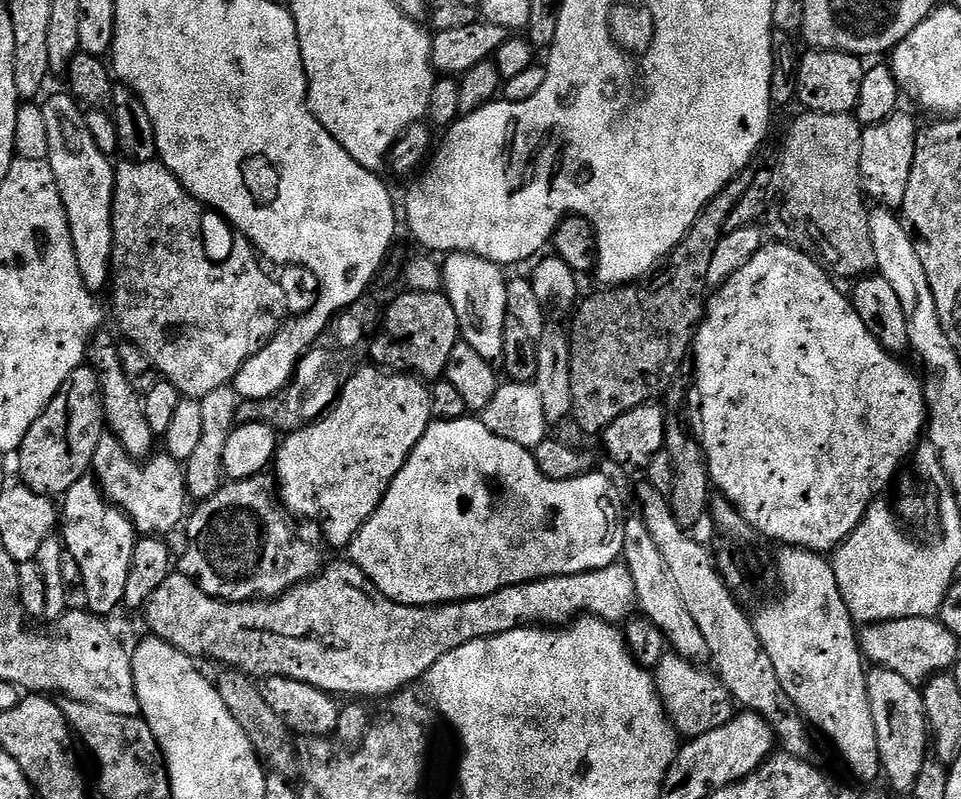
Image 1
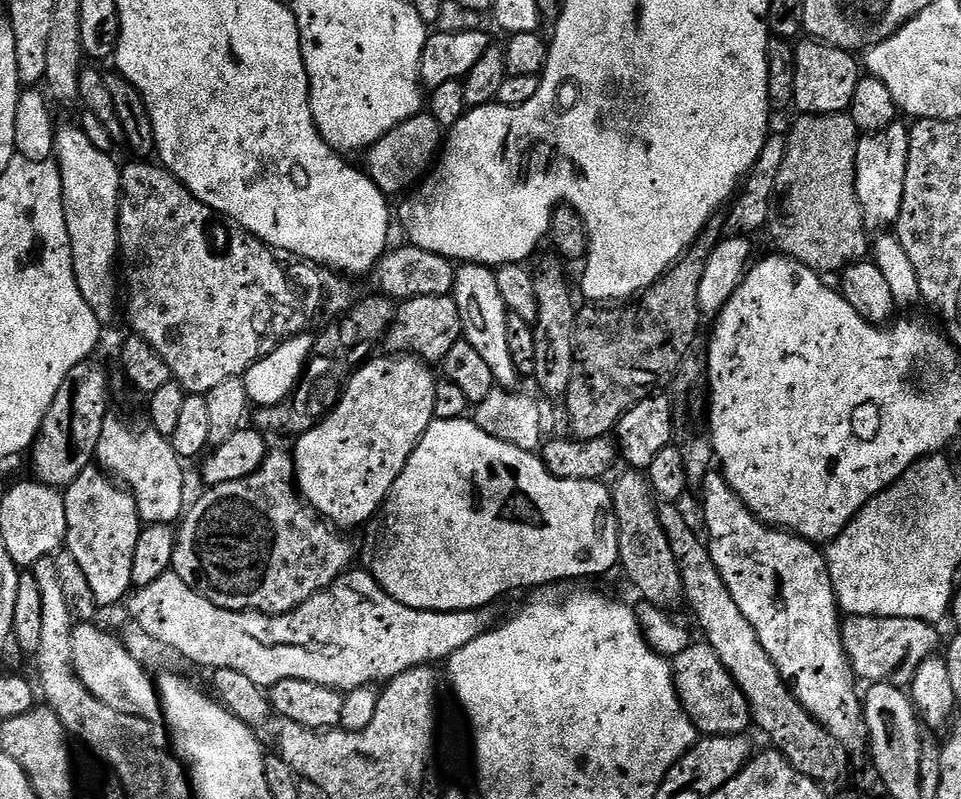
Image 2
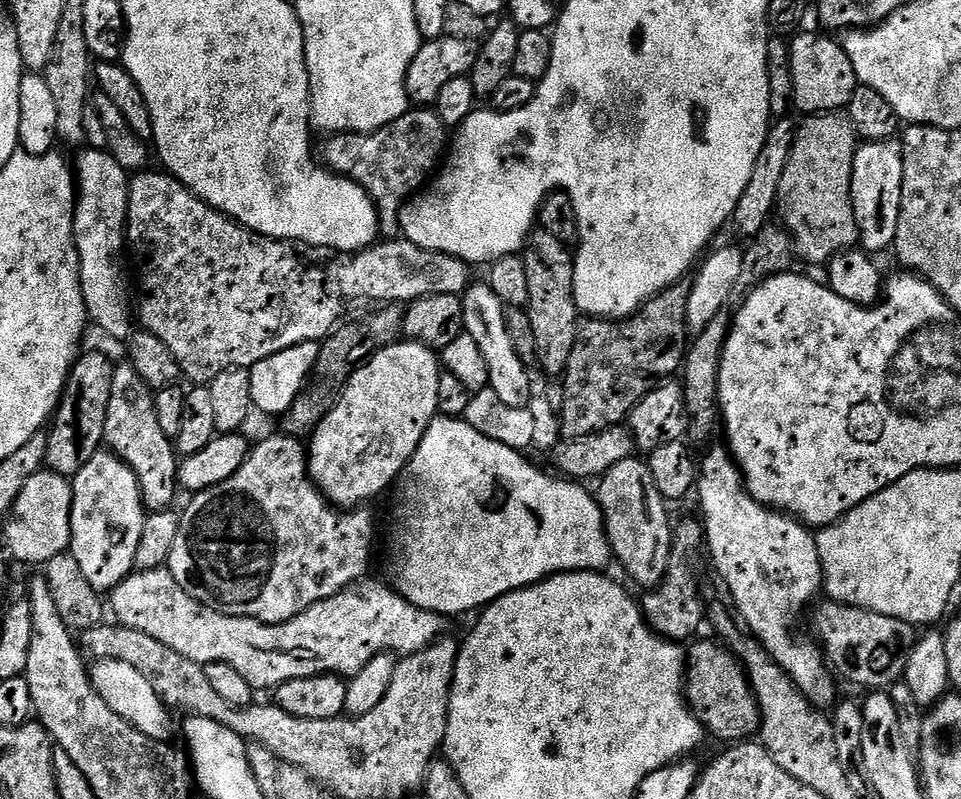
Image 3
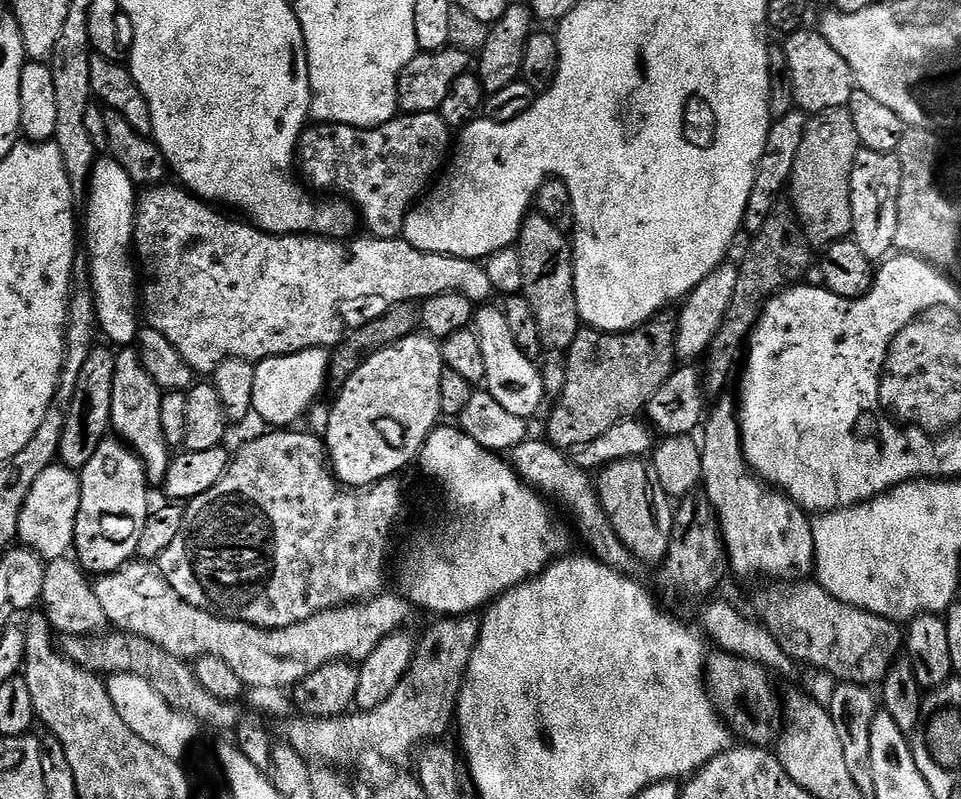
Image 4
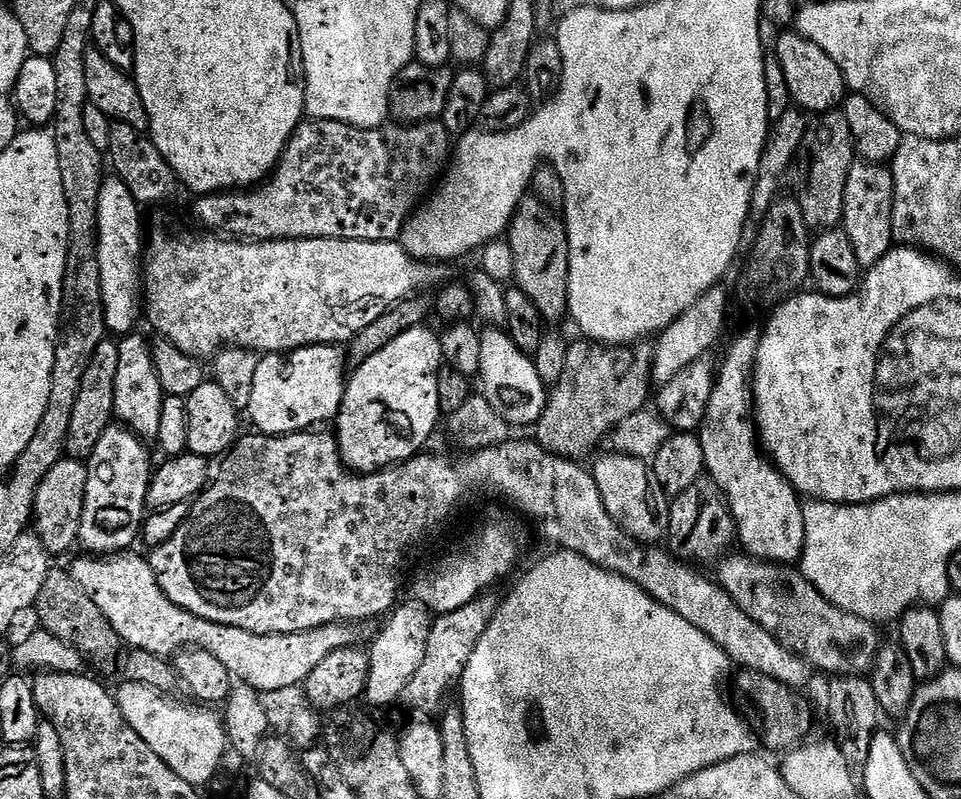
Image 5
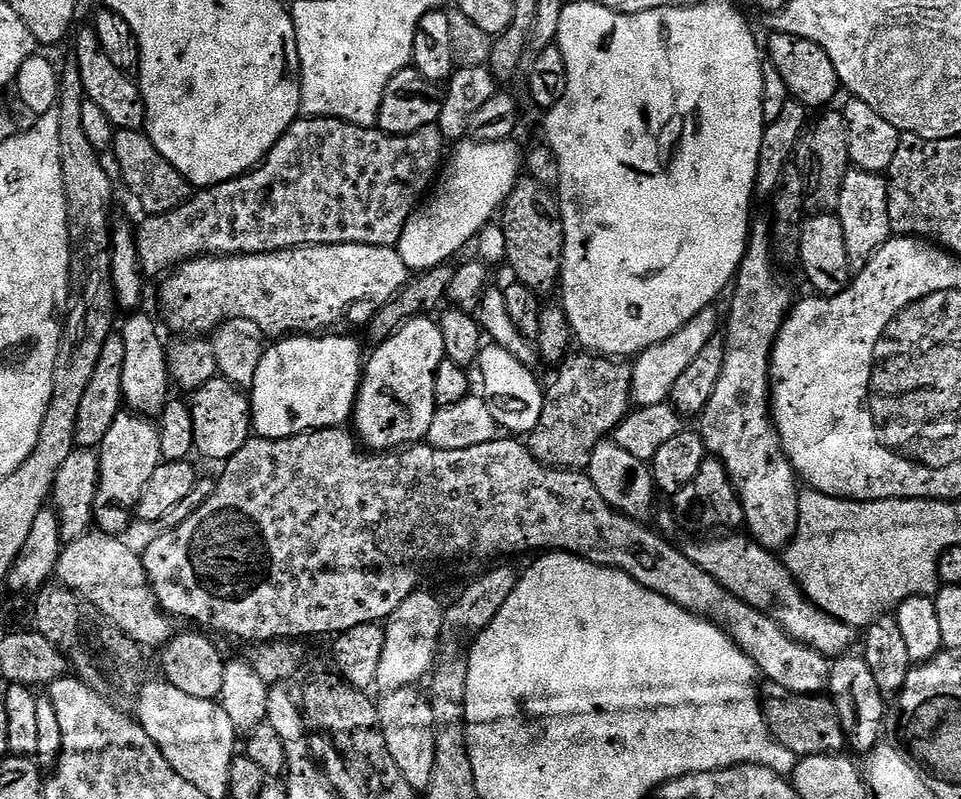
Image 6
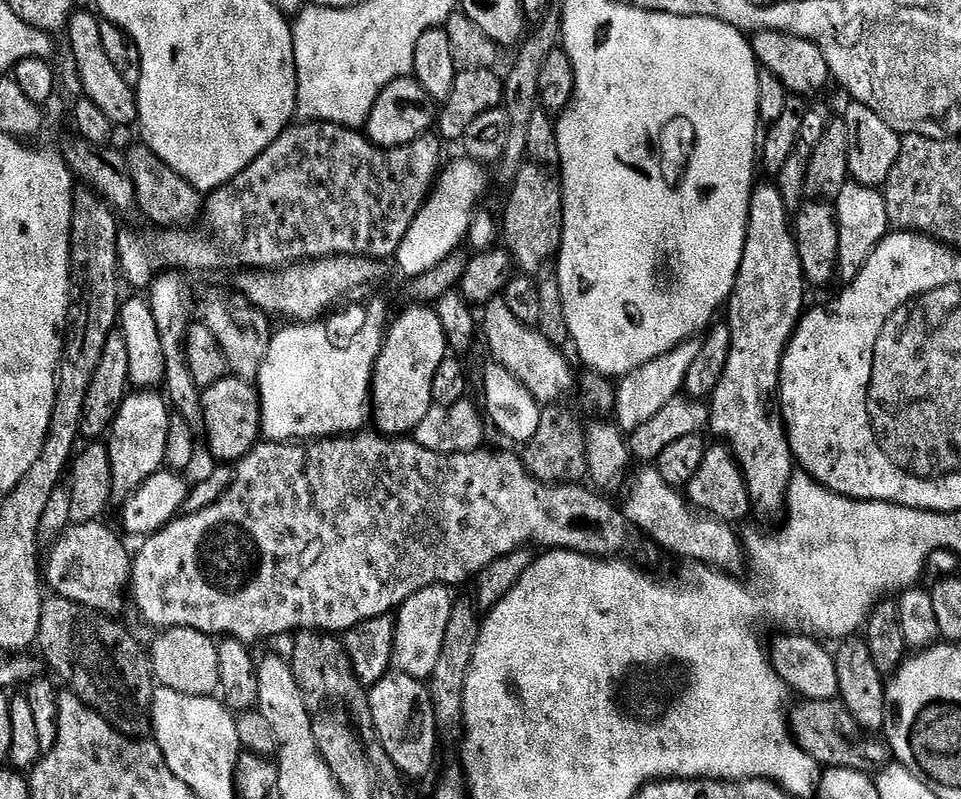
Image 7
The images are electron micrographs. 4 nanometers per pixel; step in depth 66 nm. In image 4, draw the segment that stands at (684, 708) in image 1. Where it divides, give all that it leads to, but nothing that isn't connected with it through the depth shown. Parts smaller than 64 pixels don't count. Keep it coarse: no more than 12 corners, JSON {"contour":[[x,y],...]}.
{"contour":[[716,650],[704,686],[729,733],[775,745],[782,708],[768,669]]}

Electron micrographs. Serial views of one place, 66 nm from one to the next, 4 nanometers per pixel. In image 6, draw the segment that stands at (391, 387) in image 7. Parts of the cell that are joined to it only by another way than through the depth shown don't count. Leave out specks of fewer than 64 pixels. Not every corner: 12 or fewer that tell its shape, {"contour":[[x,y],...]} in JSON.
{"contour":[[415,316],[362,368],[354,432],[372,452],[428,435],[439,323]]}

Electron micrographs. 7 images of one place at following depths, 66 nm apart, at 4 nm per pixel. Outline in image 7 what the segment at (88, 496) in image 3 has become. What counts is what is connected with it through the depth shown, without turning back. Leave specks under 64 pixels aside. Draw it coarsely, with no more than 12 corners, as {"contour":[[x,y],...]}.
{"contour":[[156,390],[121,402],[106,437],[112,499],[164,468],[173,413]]}

